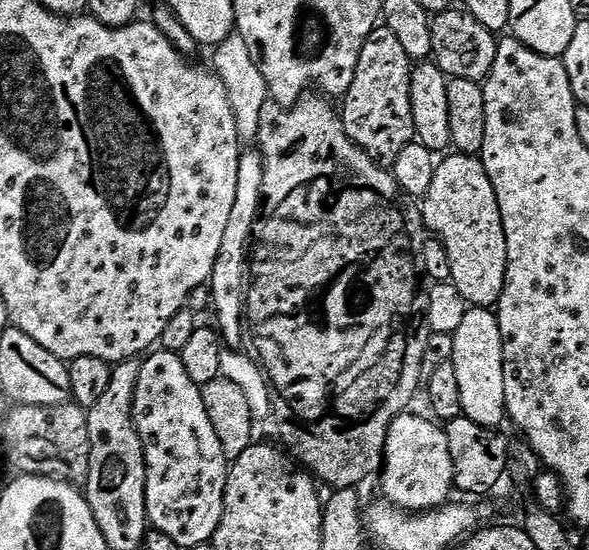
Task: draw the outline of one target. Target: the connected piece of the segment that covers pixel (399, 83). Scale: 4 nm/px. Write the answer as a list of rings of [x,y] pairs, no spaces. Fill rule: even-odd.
[[[388,30],[376,31],[361,50],[357,66],[349,77],[342,97],[342,135],[356,149],[364,148],[371,155],[368,157],[380,166],[393,165],[402,148],[415,139],[410,104],[413,81],[411,67],[413,61],[394,34]]]

